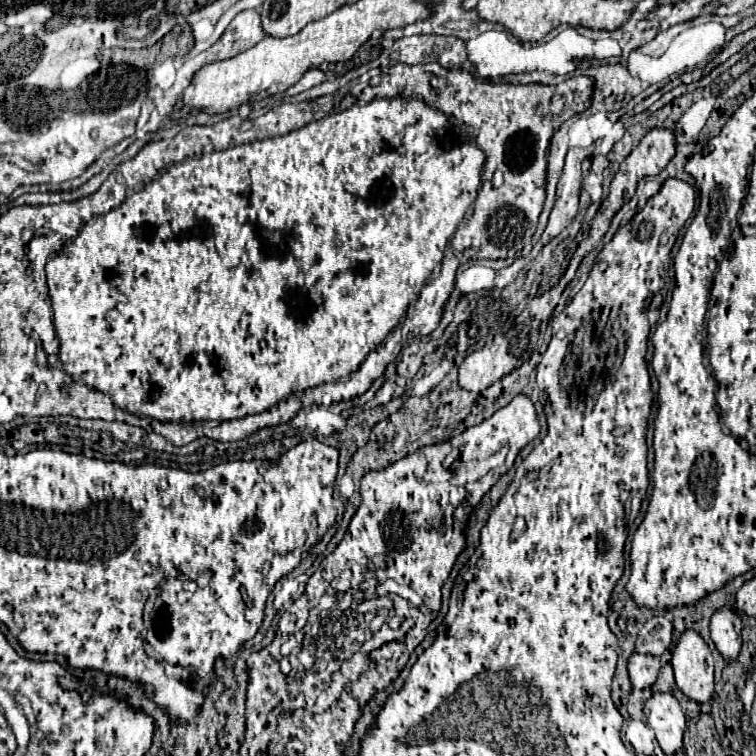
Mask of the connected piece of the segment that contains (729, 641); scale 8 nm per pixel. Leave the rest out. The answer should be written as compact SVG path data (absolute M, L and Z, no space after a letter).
M719 607L711 617L711 639L717 651L727 657L735 659L741 649L741 617L731 607Z

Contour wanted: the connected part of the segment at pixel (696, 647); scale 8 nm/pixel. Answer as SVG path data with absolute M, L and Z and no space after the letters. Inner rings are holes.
M687 629L673 647L673 671L677 687L693 701L705 703L713 697L713 657L703 637Z

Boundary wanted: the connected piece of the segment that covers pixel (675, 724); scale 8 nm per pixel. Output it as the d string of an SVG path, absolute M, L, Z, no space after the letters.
M653 693L645 707L645 721L653 727L665 755L673 755L683 747L685 713L671 693Z

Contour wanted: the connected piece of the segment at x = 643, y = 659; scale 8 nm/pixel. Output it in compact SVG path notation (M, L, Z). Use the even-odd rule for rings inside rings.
M633 653L629 657L629 677L631 677L631 683L637 687L637 689L643 689L643 687L651 687L657 679L657 671L659 671L659 659L657 657L651 657L651 655L641 655L641 653Z

